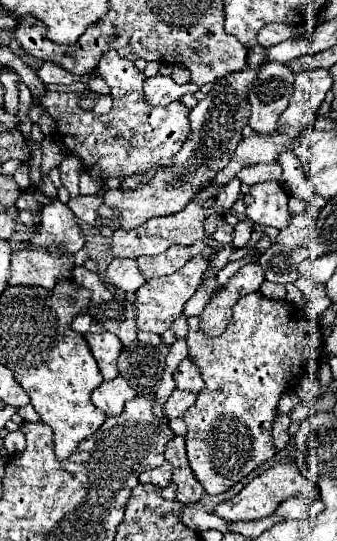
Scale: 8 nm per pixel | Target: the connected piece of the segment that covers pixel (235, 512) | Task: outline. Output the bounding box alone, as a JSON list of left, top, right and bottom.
[216,462,318,522]

